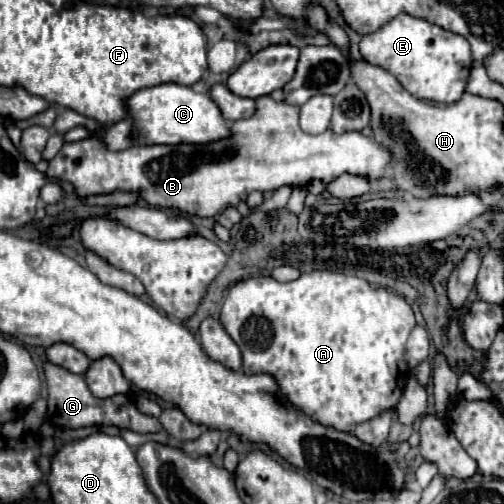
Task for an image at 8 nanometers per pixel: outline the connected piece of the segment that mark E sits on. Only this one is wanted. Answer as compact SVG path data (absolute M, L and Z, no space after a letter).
M407 13L397 15L391 19L391 23L377 29L375 33L363 35L359 49L363 59L395 75L403 89L413 97L433 103L459 101L473 63L467 39Z

